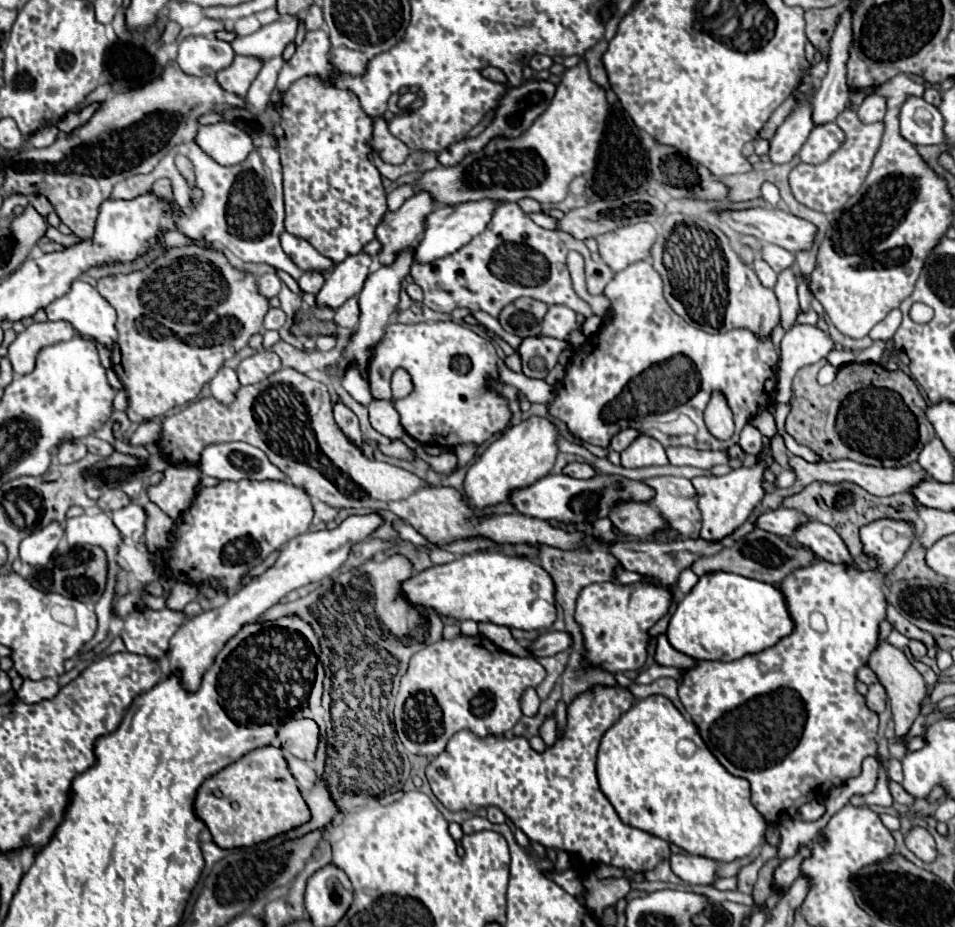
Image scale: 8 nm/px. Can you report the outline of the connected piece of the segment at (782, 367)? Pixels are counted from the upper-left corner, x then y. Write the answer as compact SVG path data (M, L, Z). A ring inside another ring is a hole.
M796 324L782 338L782 356L776 368L776 402L786 404L792 400L792 378L808 364L826 358L834 350L834 340L810 324Z

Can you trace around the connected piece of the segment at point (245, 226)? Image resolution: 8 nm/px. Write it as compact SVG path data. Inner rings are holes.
M194 142L176 146L166 154L152 170L158 178L174 180L174 186L184 186L182 176L174 168L174 154L184 154L194 164L196 188L202 190L200 202L188 214L176 218L176 230L192 240L204 240L218 248L224 248L244 262L262 260L288 272L292 278L300 278L302 270L284 254L280 246L280 234L284 232L284 194L278 152L270 146L256 146L248 158L236 166L220 166L206 156Z

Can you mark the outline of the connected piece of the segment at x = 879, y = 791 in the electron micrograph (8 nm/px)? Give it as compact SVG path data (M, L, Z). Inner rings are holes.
M876 754L876 758L878 758L878 764L880 764L880 774L878 774L878 784L876 784L876 788L870 792L870 794L866 794L866 796L858 796L858 798L852 798L850 802L854 804L854 806L860 806L860 804L868 804L868 806L872 806L872 804L878 804L878 806L890 806L894 800L892 800L892 794L888 792L888 786L886 786L886 780L888 780L888 776L886 776L886 770L884 770L884 762L882 762L882 756L880 754Z

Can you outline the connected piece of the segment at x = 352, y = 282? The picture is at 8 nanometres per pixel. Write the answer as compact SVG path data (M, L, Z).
M364 252L348 256L344 262L336 264L332 268L332 274L326 276L326 282L322 290L316 294L316 304L320 308L340 308L348 298L360 294L366 276L368 276L368 266L372 258Z

